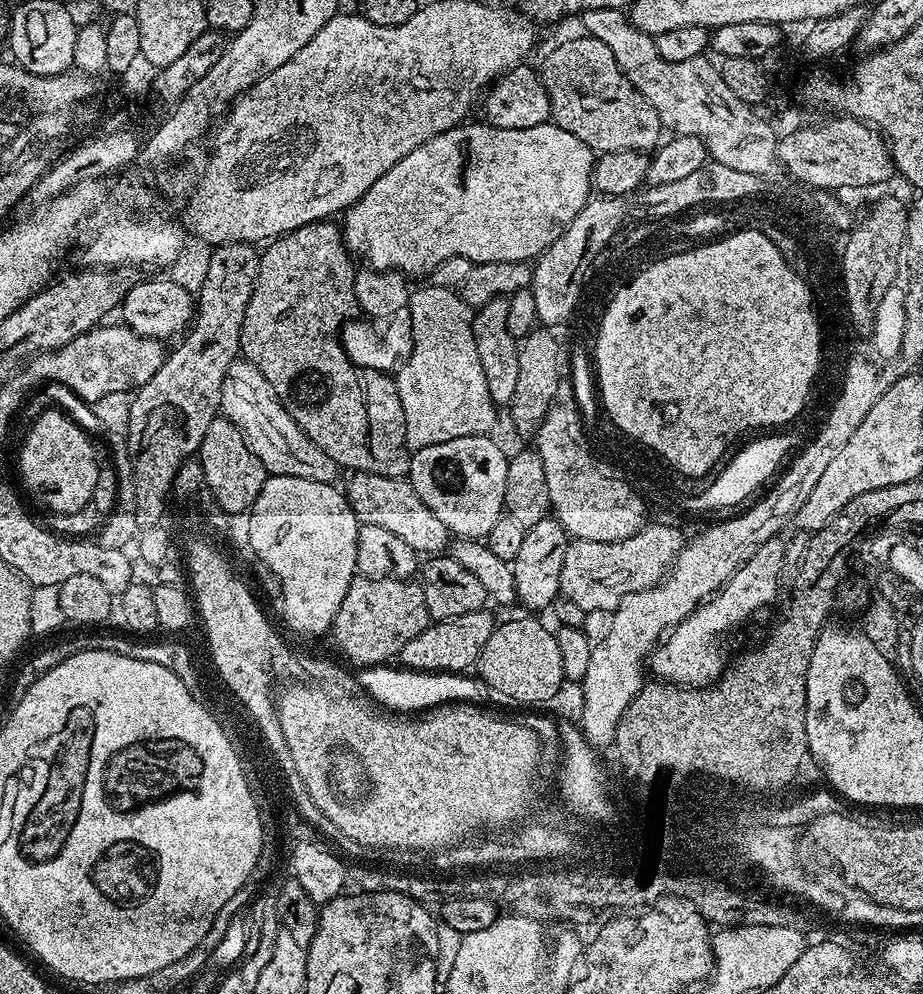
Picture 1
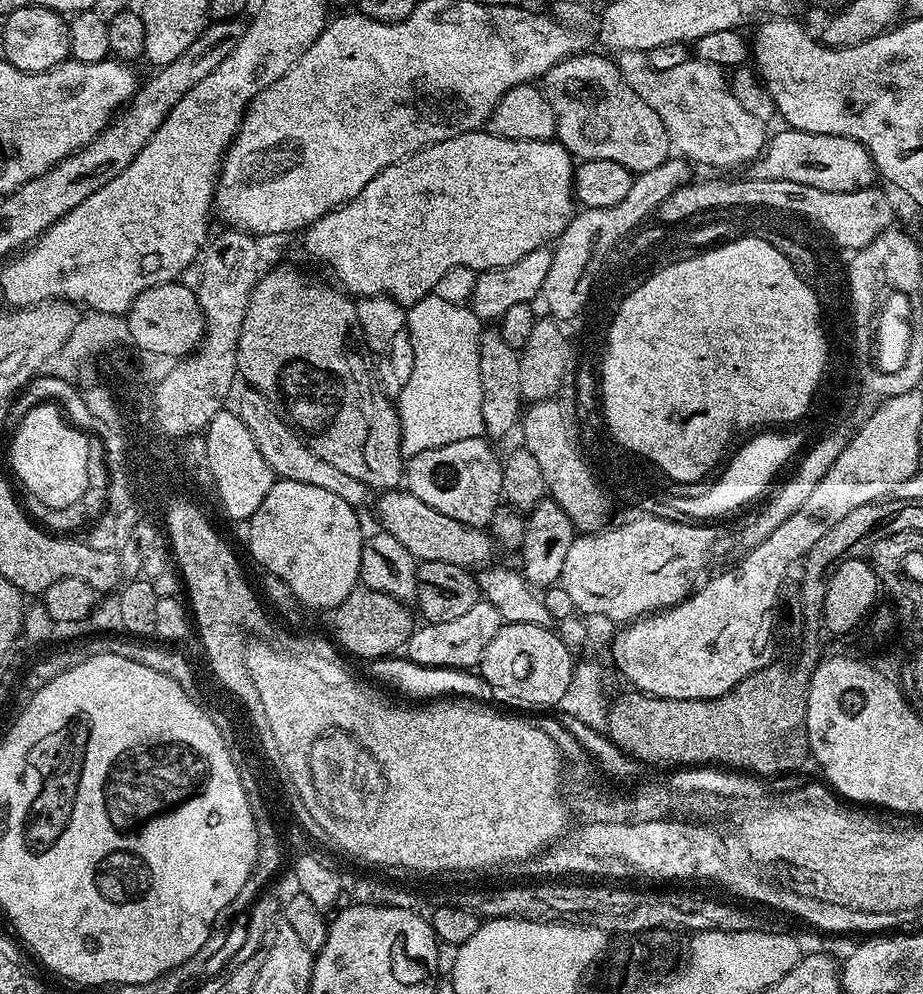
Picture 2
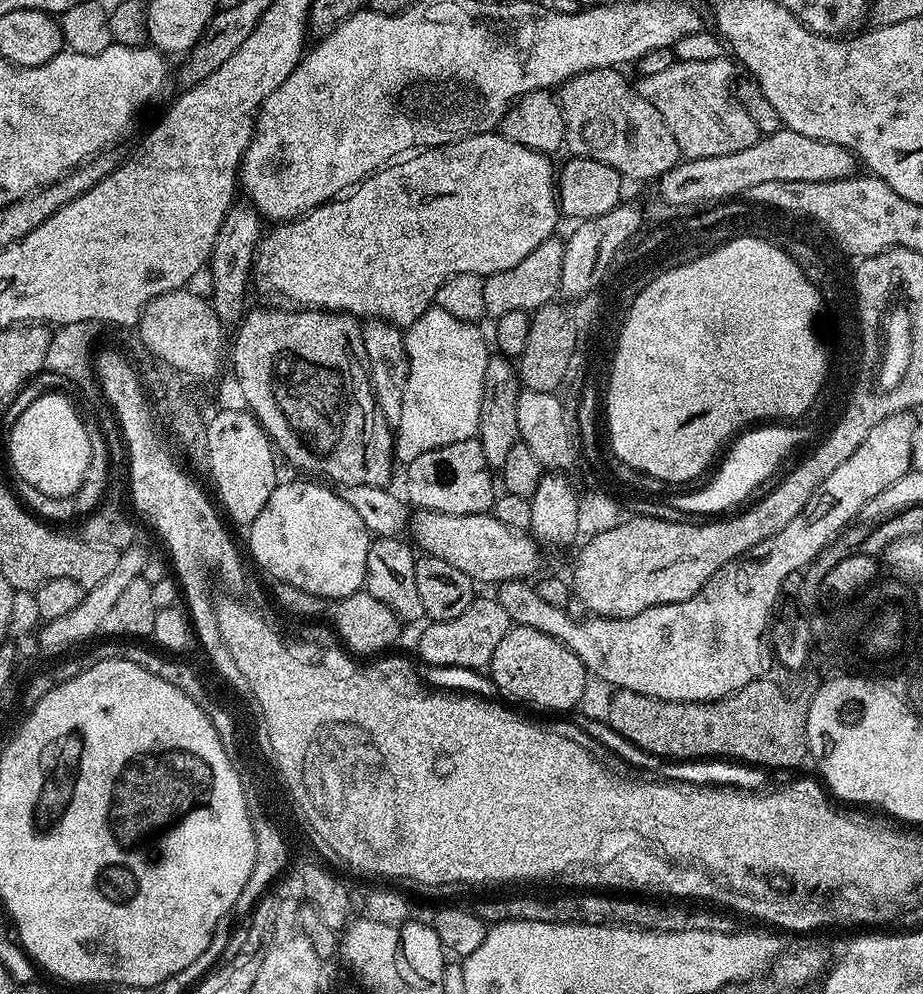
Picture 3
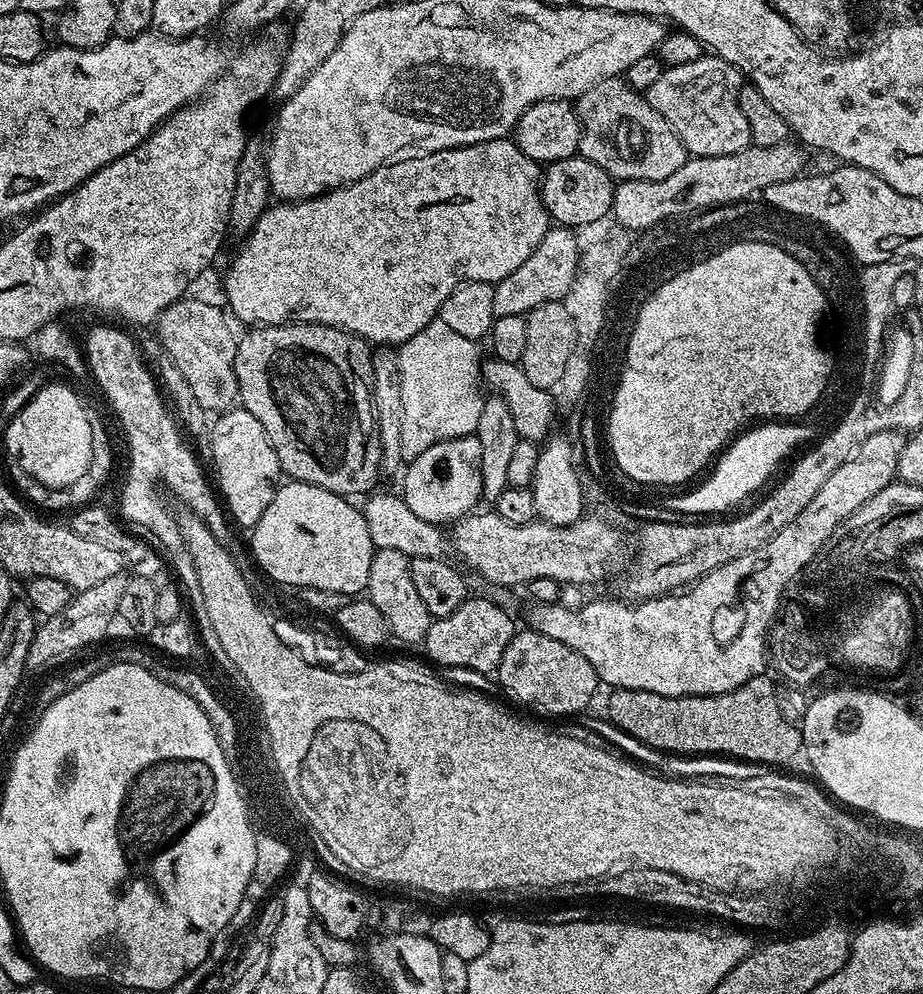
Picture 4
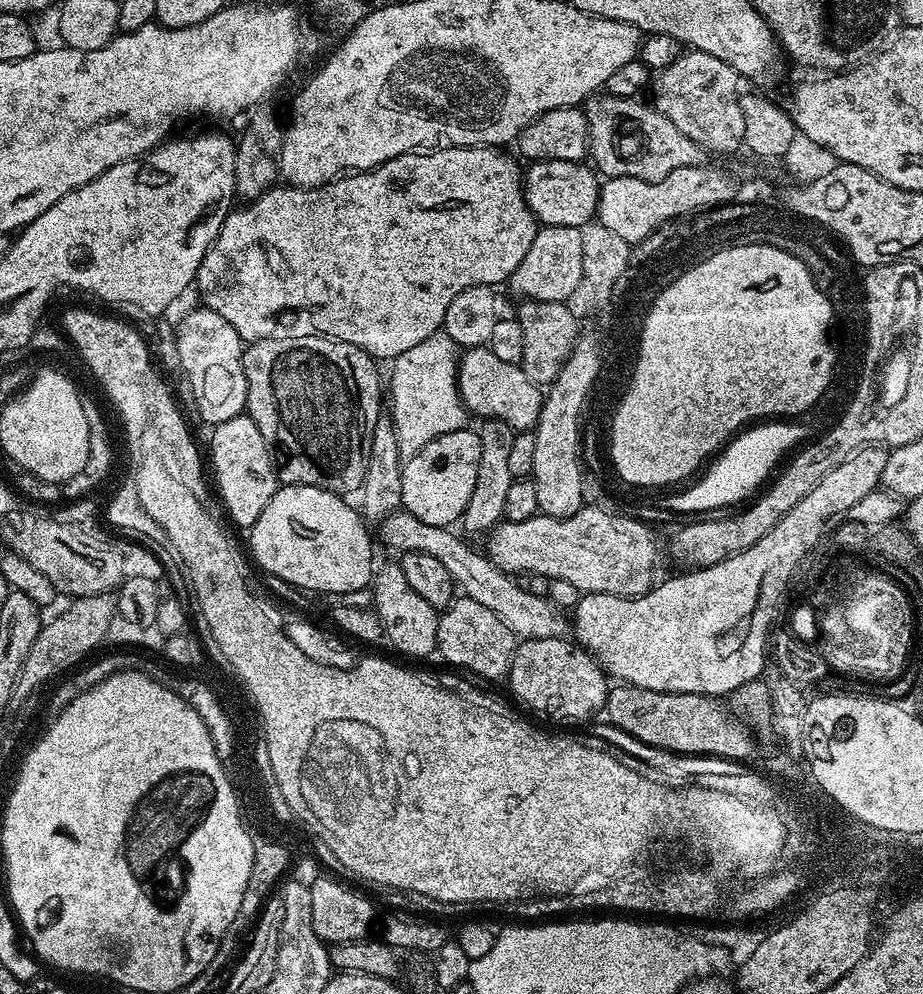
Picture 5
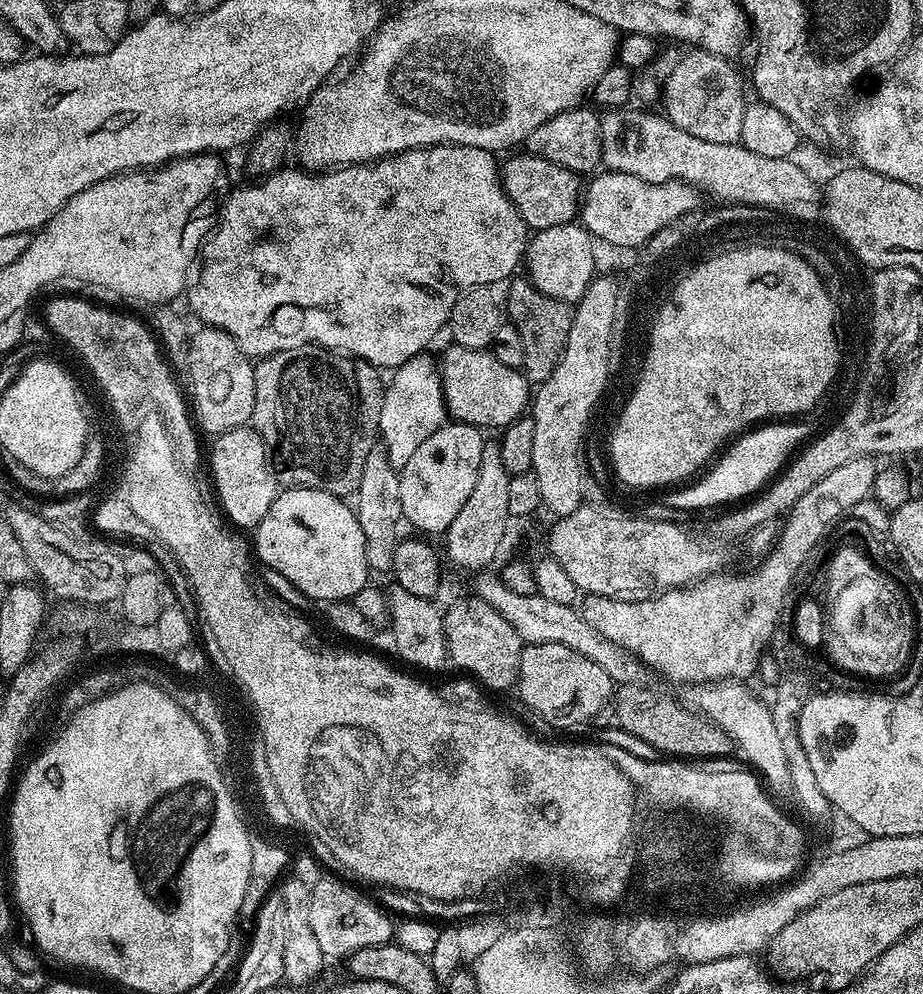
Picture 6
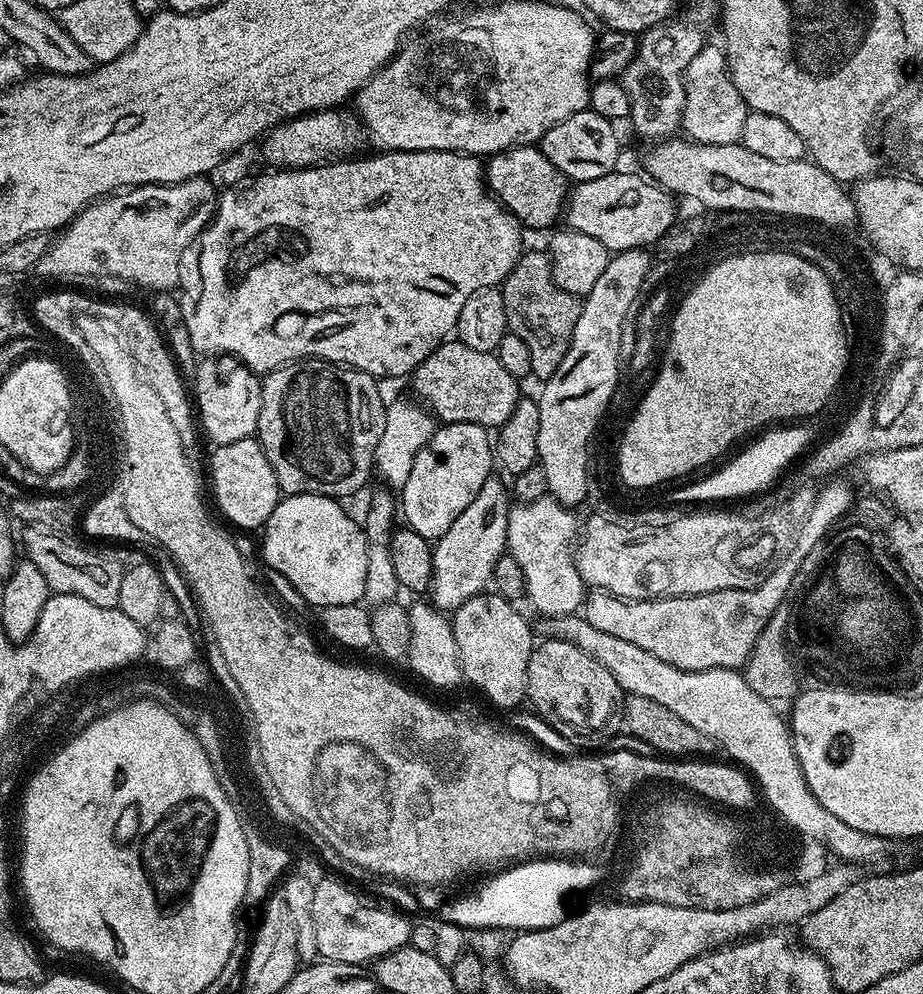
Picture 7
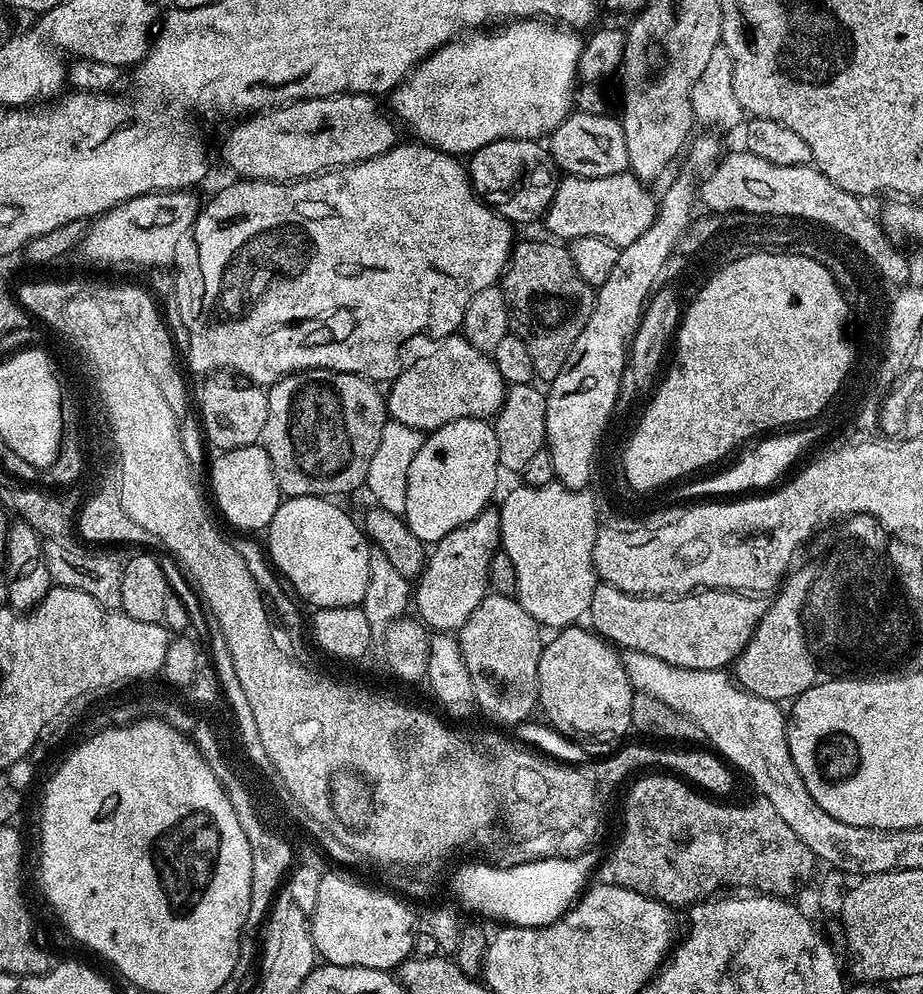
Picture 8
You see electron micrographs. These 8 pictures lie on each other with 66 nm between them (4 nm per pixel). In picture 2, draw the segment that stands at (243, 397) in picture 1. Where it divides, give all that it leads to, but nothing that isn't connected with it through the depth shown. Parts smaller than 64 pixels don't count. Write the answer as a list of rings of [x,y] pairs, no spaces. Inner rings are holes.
[[[250,390],[246,392],[246,400],[238,406],[238,411],[243,421],[247,424],[250,434],[262,451],[262,456],[271,466],[273,473],[281,479],[306,482],[312,486],[321,487],[324,490],[342,498],[344,502],[355,508],[362,508],[368,500],[370,489],[367,484],[359,482],[356,478],[343,474],[342,470],[335,469],[330,463],[323,462],[309,450],[303,439],[285,422],[276,416],[276,411],[269,401],[259,392]]]

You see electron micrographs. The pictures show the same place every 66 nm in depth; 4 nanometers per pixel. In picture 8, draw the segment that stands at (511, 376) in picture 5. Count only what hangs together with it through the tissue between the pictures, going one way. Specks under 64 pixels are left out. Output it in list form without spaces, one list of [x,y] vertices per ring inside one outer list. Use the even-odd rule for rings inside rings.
[[[453,334],[444,337],[435,345],[433,352],[420,356],[412,365],[405,367],[395,380],[391,381],[386,392],[388,414],[391,419],[402,426],[418,428],[427,434],[436,428],[446,426],[450,422],[458,422],[461,418],[474,418],[475,420],[488,420],[495,417],[496,411],[502,406],[506,385],[502,374],[498,374],[498,366],[491,355],[479,352],[463,335]]]

